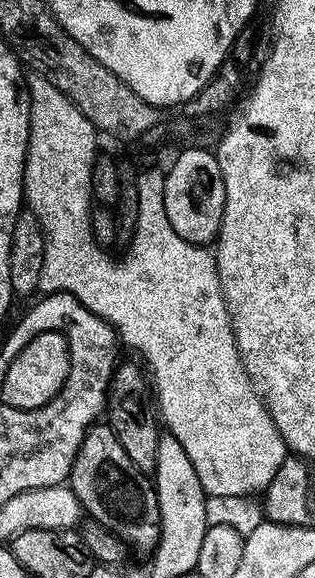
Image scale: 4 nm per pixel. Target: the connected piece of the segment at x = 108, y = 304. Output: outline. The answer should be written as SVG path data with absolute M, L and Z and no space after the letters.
M37 74L32 80L29 80L27 89L29 92L29 140L28 154L25 157L25 188L23 196L27 201L28 209L32 210L33 214L39 218L41 227L44 230L43 276L37 285L38 291L42 295L66 293L78 298L87 309L105 319L117 331L118 335L123 339L124 345L126 342L127 345L134 346L145 357L146 363L144 362L144 365L151 375L151 386L155 391L155 406L159 411L162 423L181 442L185 452L189 454L189 458L207 496L256 495L260 491L261 484L268 484L274 478L276 472L282 466L283 460L288 457L289 449L237 347L237 341L233 335L233 321L229 319L229 309L223 296L222 282L219 280L216 255L208 247L200 243L183 240L175 232L175 228L171 227L171 222L167 216L165 217L165 230L161 230L161 232L145 232L145 236L139 236L137 242L131 242L131 245L120 255L122 257L117 260L109 255L109 252L94 240L91 217L93 204L91 174L93 163L97 157L97 150L95 150L96 127L93 122L83 116L82 110L65 93L55 88L44 76Z

